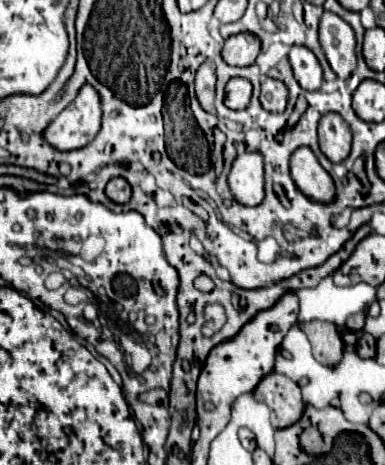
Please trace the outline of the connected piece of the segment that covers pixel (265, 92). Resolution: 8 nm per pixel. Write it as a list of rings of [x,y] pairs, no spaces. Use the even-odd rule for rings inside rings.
[[[266,78],[262,82],[262,92],[260,92],[260,104],[268,112],[284,112],[288,100],[288,88],[274,78]]]

